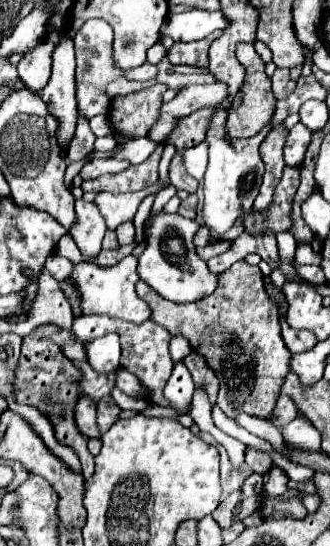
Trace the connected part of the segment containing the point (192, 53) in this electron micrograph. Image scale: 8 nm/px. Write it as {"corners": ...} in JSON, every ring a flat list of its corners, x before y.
{"corners":[[215,31,209,37,193,43,173,43,173,47,167,51,167,59,173,65,193,65,193,67,207,67,207,49,209,45,219,38,222,31]]}

